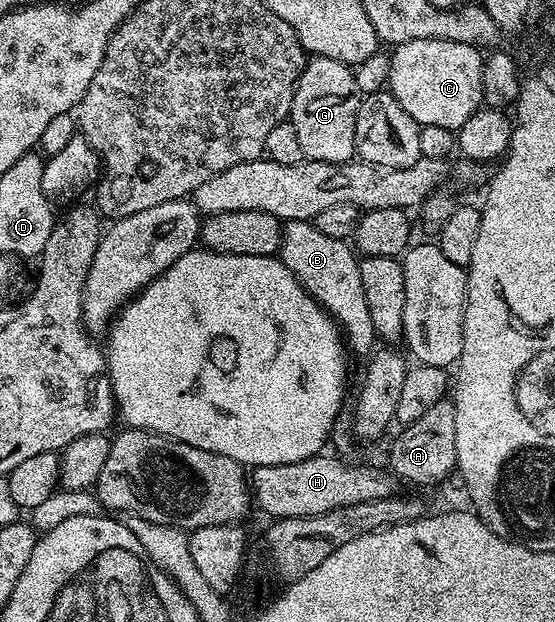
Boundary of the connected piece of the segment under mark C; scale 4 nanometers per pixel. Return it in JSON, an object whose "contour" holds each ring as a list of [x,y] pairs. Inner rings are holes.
{"contour":[[[426,38],[409,40],[390,51],[391,67],[387,86],[391,95],[420,126],[438,124],[458,131],[483,106],[481,72],[484,55],[480,47],[464,42]]]}

